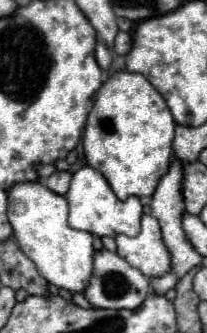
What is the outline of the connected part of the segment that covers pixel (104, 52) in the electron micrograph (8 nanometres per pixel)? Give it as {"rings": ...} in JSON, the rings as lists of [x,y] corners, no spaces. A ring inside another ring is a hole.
{"rings":[[[97,40],[97,46],[95,46],[95,60],[103,70],[107,70],[109,64],[111,64],[111,52],[101,40]]]}

